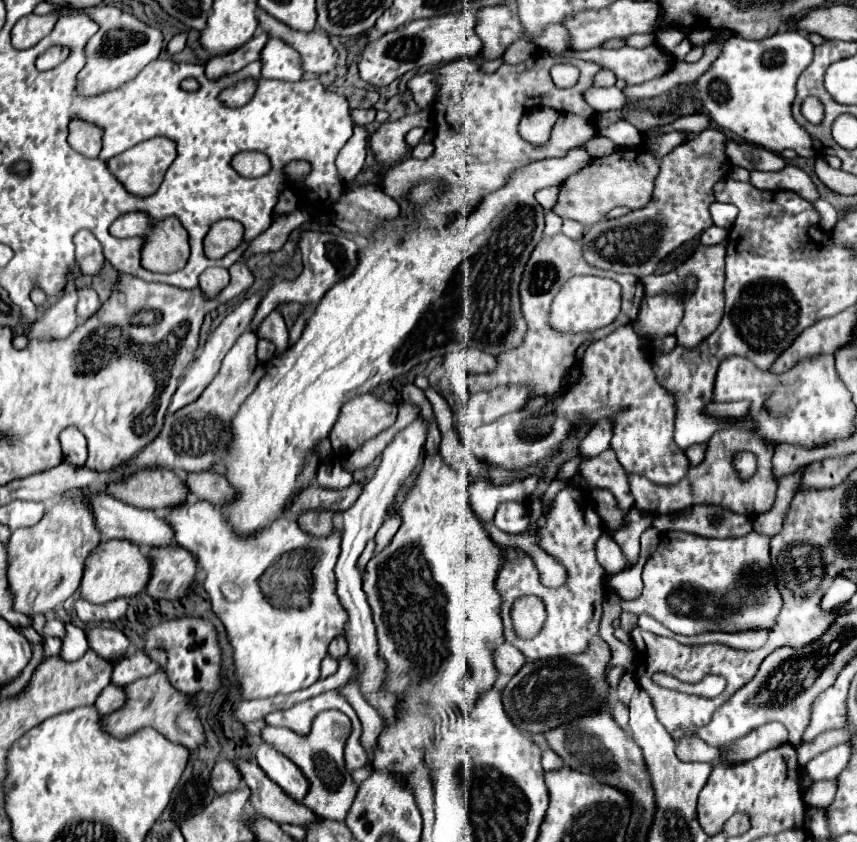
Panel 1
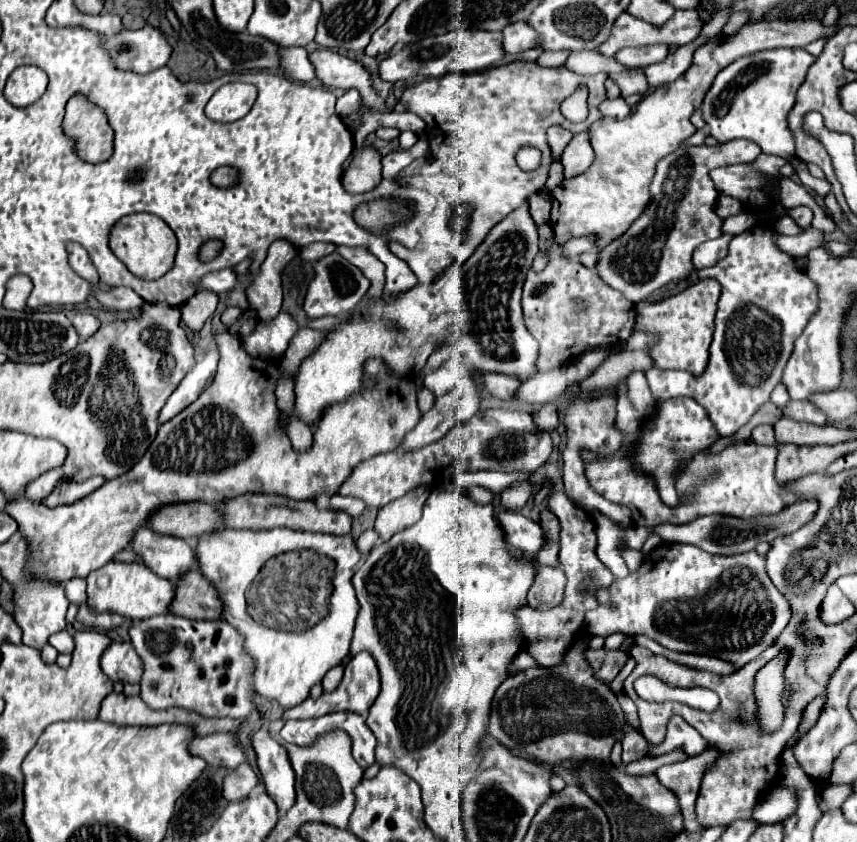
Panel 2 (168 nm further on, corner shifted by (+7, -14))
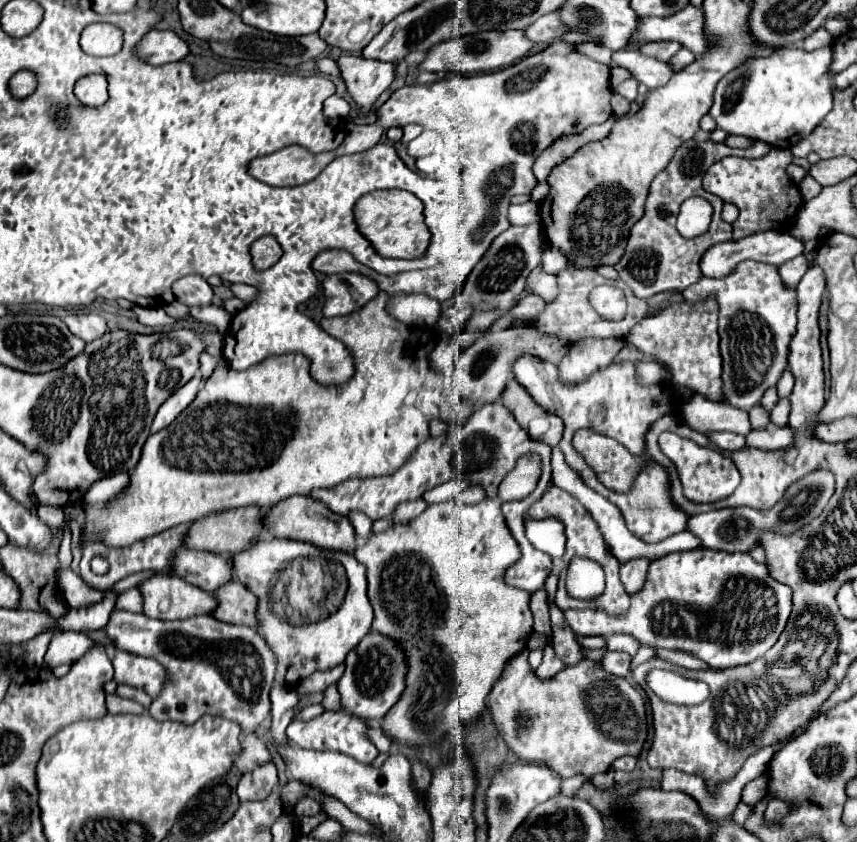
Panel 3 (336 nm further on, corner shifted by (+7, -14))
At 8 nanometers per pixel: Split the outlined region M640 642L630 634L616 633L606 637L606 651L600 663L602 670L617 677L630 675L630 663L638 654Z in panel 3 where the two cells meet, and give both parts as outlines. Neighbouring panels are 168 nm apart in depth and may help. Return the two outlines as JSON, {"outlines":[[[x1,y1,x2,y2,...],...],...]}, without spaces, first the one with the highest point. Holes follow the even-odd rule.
{"outlines":[[[616,633,606,637,606,649,609,651,626,652,633,657,638,654,640,642,630,634]],[[606,650,602,655,600,663,602,670,607,674,617,677,628,677,630,675,630,663,632,657,626,652]]]}

